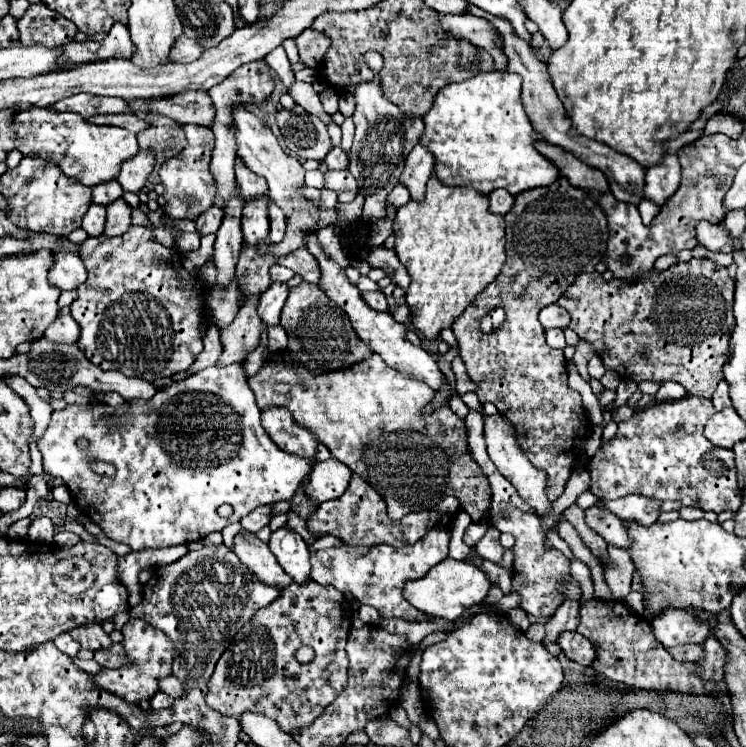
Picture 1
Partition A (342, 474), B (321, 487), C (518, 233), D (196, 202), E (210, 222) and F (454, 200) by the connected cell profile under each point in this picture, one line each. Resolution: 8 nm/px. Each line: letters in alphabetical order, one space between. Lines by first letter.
A B
C
D
E
F

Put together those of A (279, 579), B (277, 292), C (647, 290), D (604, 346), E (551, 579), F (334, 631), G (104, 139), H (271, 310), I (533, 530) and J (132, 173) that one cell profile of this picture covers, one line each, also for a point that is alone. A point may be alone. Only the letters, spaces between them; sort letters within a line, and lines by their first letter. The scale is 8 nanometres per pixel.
A
B H
C D
E I
F
G
J

